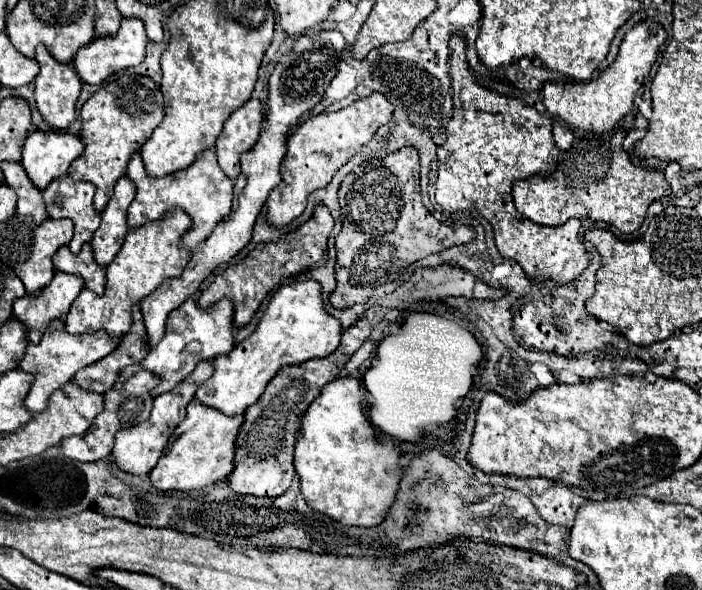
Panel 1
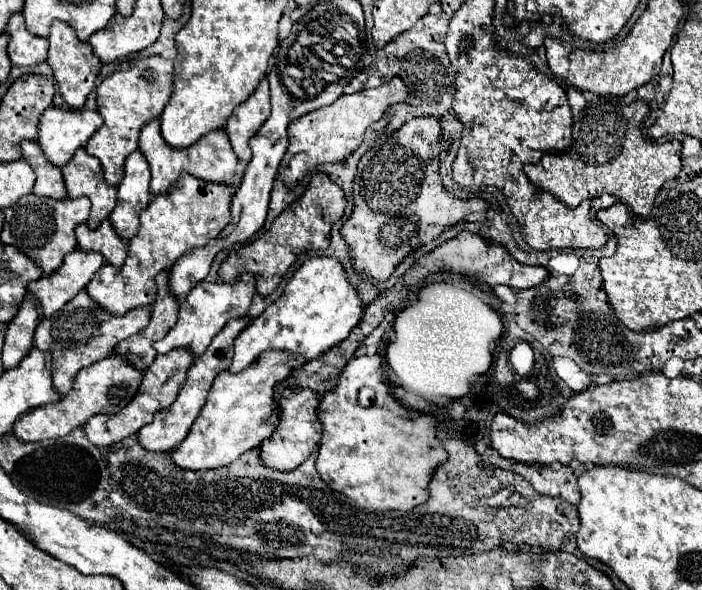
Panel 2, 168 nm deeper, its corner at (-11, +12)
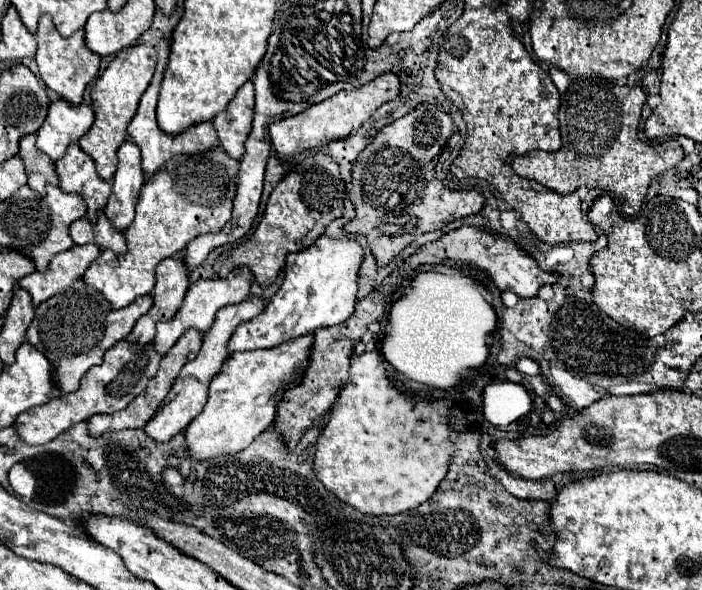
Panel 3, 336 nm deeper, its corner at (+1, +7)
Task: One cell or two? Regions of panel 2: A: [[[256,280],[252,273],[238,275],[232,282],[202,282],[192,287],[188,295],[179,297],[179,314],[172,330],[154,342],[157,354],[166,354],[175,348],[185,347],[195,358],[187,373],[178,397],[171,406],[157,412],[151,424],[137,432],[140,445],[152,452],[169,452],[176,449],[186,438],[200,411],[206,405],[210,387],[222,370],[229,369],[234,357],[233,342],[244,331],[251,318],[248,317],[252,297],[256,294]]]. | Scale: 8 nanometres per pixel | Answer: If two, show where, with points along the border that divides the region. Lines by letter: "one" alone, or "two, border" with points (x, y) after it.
A: two, border (247, 315), (241, 318), (230, 319), (207, 345), (207, 348), (195, 359)

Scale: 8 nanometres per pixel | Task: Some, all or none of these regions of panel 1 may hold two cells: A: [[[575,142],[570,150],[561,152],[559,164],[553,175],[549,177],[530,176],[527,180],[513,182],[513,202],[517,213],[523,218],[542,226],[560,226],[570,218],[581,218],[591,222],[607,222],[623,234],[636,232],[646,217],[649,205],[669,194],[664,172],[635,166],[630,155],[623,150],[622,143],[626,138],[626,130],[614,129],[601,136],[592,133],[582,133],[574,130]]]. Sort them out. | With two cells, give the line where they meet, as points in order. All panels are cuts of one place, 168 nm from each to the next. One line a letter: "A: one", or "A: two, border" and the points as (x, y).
A: one

